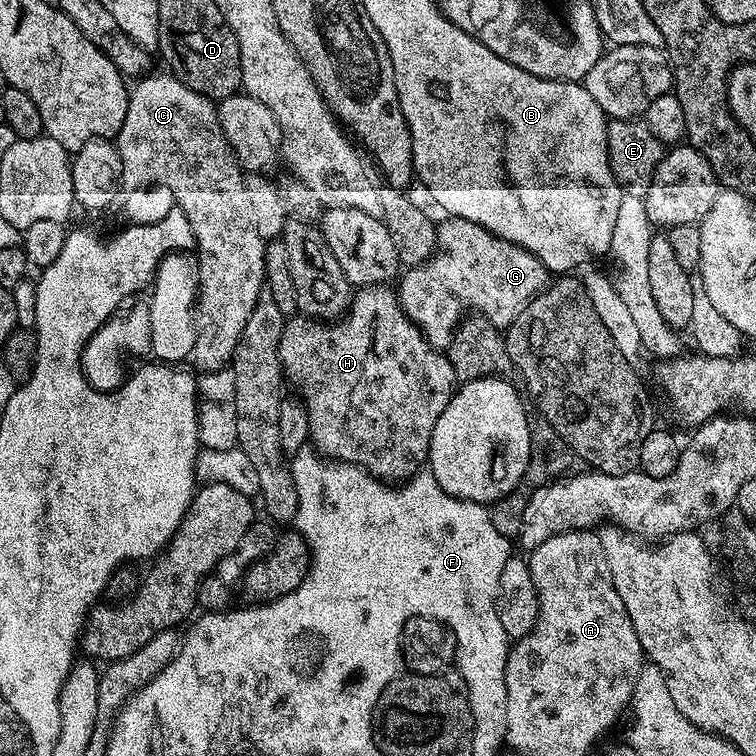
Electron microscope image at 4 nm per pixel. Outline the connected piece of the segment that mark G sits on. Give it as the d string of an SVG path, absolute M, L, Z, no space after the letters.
M453 216L444 218L444 221L439 221L436 224L436 248L430 259L425 264L419 264L407 269L399 277L398 285L400 284L400 288L398 287L398 295L404 313L423 332L429 344L433 348L444 350L452 343L452 333L457 325L461 323L461 321L459 322L460 311L463 308L468 308L473 304L494 327L504 330L514 322L514 318L518 313L539 292L548 287L549 283L550 273L548 268L542 266L542 262L533 252L528 252L522 246L498 238L490 230L486 230L474 222Z

